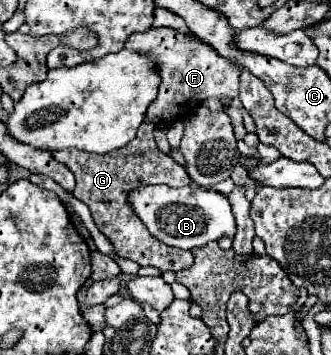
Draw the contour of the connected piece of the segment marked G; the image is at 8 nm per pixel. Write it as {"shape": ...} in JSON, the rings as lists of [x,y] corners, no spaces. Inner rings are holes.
{"shape":[[[144,122],[132,142],[128,146],[122,146],[120,150],[112,150],[112,154],[84,154],[82,150],[52,150],[52,156],[64,164],[74,176],[76,176],[76,190],[74,196],[82,200],[100,228],[100,232],[110,240],[114,246],[114,252],[120,258],[134,260],[136,264],[152,266],[162,272],[172,270],[184,270],[190,268],[194,262],[194,256],[186,250],[164,246],[160,240],[152,238],[146,226],[132,214],[132,208],[128,206],[128,192],[140,185],[166,184],[179,188],[192,182],[186,170],[176,164],[168,154],[160,152],[154,142],[154,124]]]}

